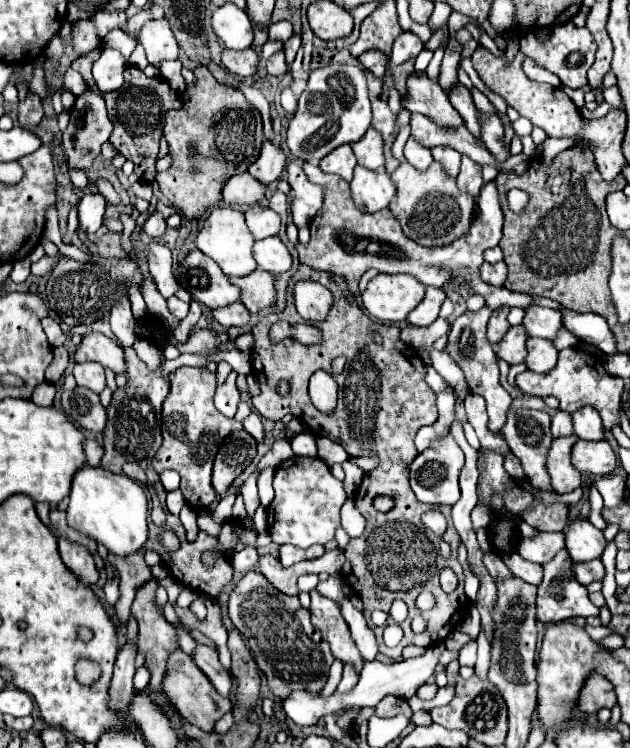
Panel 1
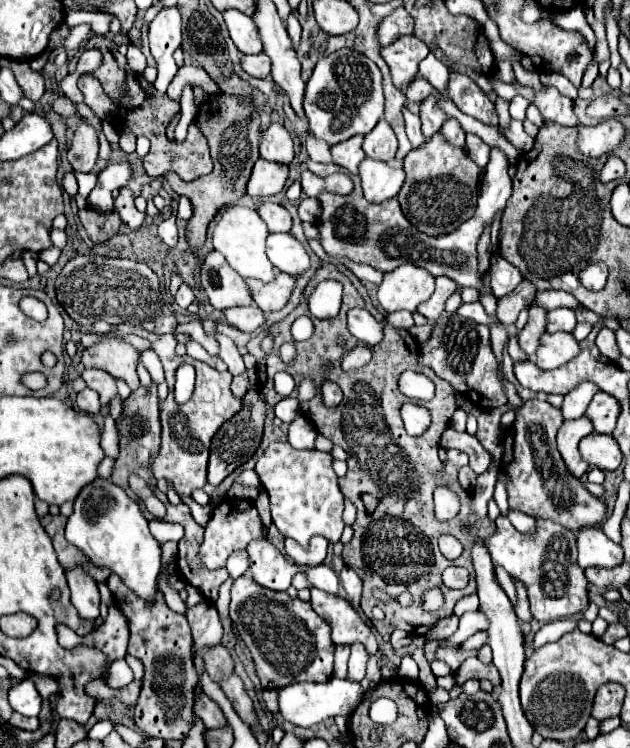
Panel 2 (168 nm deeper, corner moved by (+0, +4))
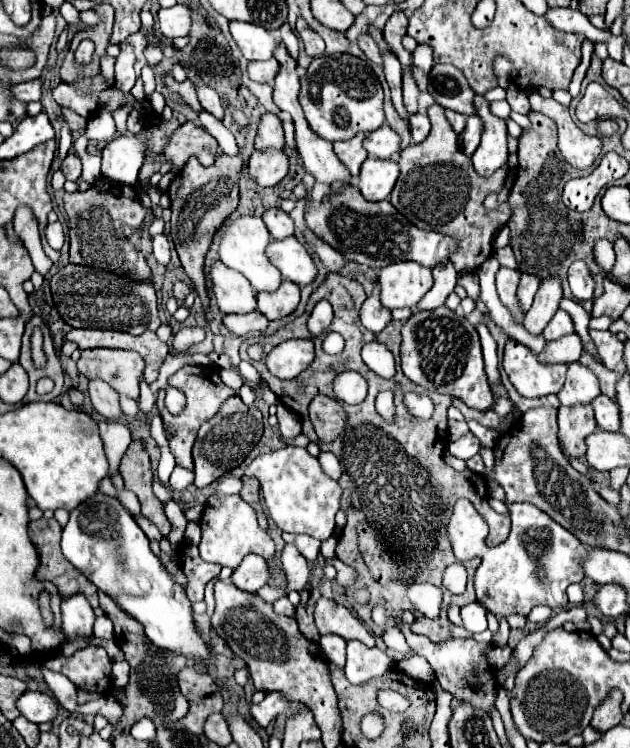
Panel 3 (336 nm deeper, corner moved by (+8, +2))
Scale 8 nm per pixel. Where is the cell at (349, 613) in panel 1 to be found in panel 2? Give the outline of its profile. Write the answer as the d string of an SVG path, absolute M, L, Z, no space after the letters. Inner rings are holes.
M326 563L306 565L304 575L306 575L310 587L328 591L328 593L332 593L332 595L338 593L338 575L334 573L334 569L332 569L330 565L326 565Z

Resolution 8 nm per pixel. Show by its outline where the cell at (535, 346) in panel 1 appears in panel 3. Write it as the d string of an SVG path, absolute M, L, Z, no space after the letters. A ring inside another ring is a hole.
M576 333L564 335L556 341L548 341L544 351L538 355L538 361L544 365L554 365L554 363L574 363L580 359L582 353L582 341Z

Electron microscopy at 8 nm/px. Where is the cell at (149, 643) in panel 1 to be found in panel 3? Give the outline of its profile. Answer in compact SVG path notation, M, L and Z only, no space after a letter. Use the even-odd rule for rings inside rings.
M98 591L98 597L100 597L100 607L114 623L114 635L116 635L114 639L124 651L126 661L130 663L130 681L124 687L124 697L120 699L124 714L118 726L119 731L132 727L142 717L148 717L156 727L176 723L188 713L188 701L184 699L178 687L178 673L180 669L186 667L188 661L174 651L166 651L166 649L156 647L154 643L148 643L148 637L144 635L144 627L140 627L136 619L128 617L126 611L122 611L112 599L108 599L108 595L104 595L104 591Z

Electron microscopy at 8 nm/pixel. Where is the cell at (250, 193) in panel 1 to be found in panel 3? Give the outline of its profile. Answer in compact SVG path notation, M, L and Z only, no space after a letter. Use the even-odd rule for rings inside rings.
M254 151L248 159L248 175L258 187L274 187L288 173L288 157L284 151Z

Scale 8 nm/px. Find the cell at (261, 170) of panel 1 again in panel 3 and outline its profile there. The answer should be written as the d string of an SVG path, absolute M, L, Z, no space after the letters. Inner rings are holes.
M266 113L262 117L254 147L258 151L266 151L266 149L282 151L284 149L284 129L282 129L282 123L280 123L280 119L276 115Z

